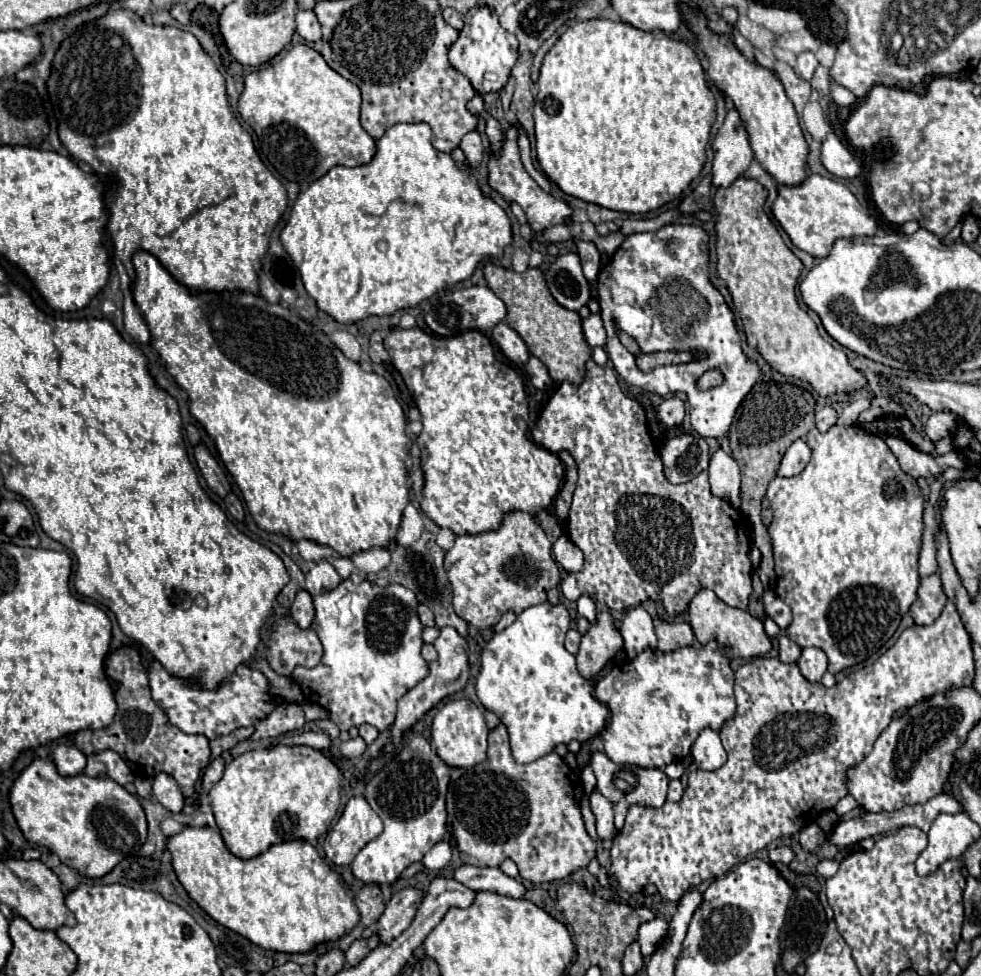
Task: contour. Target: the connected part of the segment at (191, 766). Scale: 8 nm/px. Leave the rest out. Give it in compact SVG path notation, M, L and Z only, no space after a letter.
M120 647L112 651L106 661L106 673L114 681L114 689L116 689L116 701L118 701L116 717L108 727L102 727L98 731L86 729L76 733L74 745L86 757L96 751L112 749L130 765L130 769L136 775L142 777L154 777L160 771L164 771L176 779L184 797L192 797L196 791L194 785L200 779L202 769L210 761L208 739L204 735L186 735L170 725L164 711L160 711L160 707L150 697L148 675L142 669L140 655L134 647Z

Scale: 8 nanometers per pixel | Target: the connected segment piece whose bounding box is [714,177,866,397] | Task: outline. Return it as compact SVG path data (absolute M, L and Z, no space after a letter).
M738 177L730 187L720 187L714 195L716 237L718 237L716 239L716 253L718 253L716 269L718 269L720 279L726 281L734 307L742 317L748 345L754 347L774 371L778 371L784 377L794 377L794 379L810 383L814 391L818 391L820 397L828 397L834 393L860 391L862 387L866 387L866 377L850 365L844 351L834 349L830 343L822 339L812 317L806 311L802 311L802 307L796 301L796 283L804 265L786 247L780 231L766 215L764 211L766 197L768 197L768 191L758 181L746 179L746 177Z

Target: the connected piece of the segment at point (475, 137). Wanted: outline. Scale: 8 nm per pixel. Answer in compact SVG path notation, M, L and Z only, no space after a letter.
M474 129L474 131L470 131L470 133L466 133L466 135L462 137L460 149L466 153L466 159L468 159L468 163L470 163L472 167L476 167L476 165L482 161L482 151L484 151L484 147L482 147L482 139L480 139L478 129Z

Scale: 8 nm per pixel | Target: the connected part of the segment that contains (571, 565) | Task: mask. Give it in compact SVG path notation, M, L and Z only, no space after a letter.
M562 535L562 537L554 543L552 553L554 553L554 559L556 559L568 573L578 573L578 571L582 571L582 567L584 567L582 551L580 551L566 535Z

